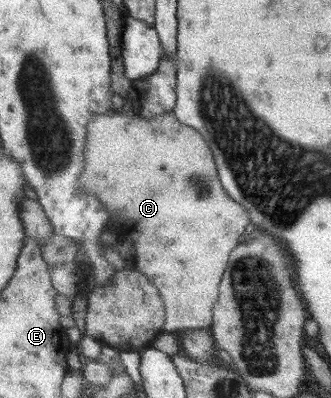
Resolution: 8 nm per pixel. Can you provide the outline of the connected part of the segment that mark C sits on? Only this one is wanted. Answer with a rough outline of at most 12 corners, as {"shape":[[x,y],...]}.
{"shape":[[175,112],[87,125],[97,197],[166,306],[211,327],[250,212]]}

